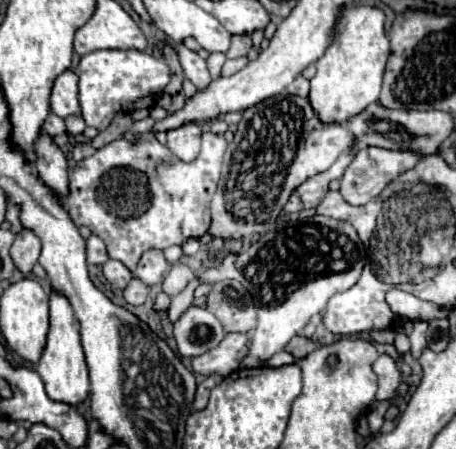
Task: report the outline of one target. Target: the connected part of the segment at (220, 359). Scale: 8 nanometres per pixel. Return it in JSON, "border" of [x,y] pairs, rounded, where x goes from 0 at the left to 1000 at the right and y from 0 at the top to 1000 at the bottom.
{"border":[[[498,742],[493,755],[471,777],[419,800],[423,826],[441,835],[467,835],[467,831],[480,831],[489,840],[507,835],[511,826],[524,822],[529,791],[520,786],[542,773],[542,759],[546,759],[542,742]]]}

